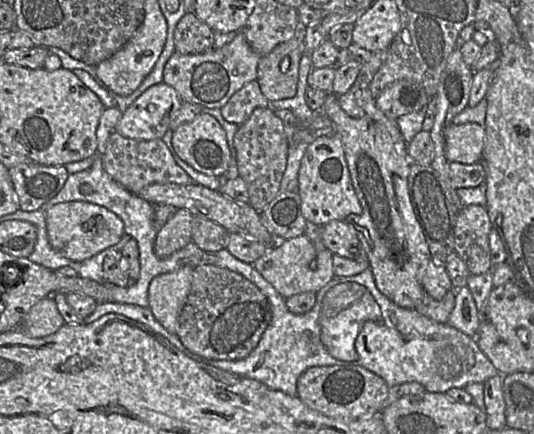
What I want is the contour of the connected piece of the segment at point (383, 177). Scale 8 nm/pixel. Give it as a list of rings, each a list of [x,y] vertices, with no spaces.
[[[334,94],[326,96],[321,112],[331,120],[334,133],[337,134],[343,145],[351,181],[362,208],[361,214],[349,214],[345,222],[351,224],[357,232],[366,251],[376,287],[396,305],[415,309],[427,294],[422,285],[422,277],[431,261],[431,255],[426,240],[420,236],[417,228],[417,219],[408,189],[408,176],[412,165],[407,152],[408,144],[403,138],[392,140],[386,126],[380,122],[367,117],[350,117],[339,106],[337,96]]]

